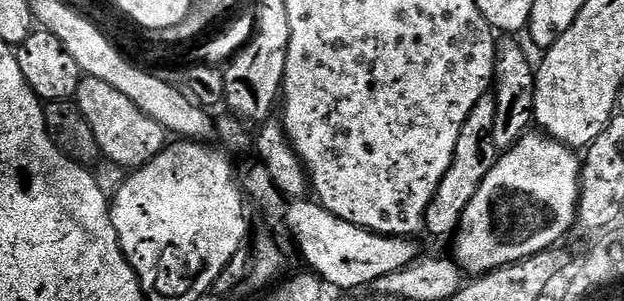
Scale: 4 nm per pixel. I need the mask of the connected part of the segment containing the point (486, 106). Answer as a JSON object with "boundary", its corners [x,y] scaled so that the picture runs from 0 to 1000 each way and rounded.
{"boundary":[[[780,316],[750,369],[750,395],[744,395],[744,422],[737,422],[737,462],[731,462],[731,502],[724,515],[724,542],[705,595],[705,621],[699,621],[699,641],[683,688],[679,761],[696,787],[715,787],[740,738],[744,701],[750,674],[756,668],[756,648],[776,608],[776,581],[788,568],[792,538],[798,532],[801,502],[788,475],[788,419],[795,399],[795,342],[790,319]]]}

